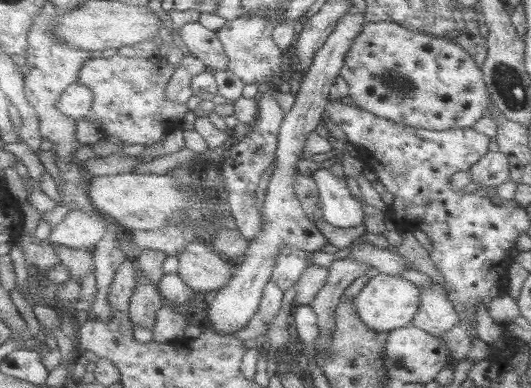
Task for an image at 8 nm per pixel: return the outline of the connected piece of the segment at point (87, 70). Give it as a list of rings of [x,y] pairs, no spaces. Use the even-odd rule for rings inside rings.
[[[117,53],[109,58],[101,56],[99,58],[90,58],[81,69],[79,81],[86,84],[94,92],[95,100],[92,112],[103,123],[108,138],[116,138],[124,144],[140,145],[145,150],[150,145],[156,145],[156,143],[164,141],[170,128],[180,127],[184,115],[190,111],[188,105],[170,101],[165,94],[174,72],[175,65],[161,56],[150,58],[125,57]]]

